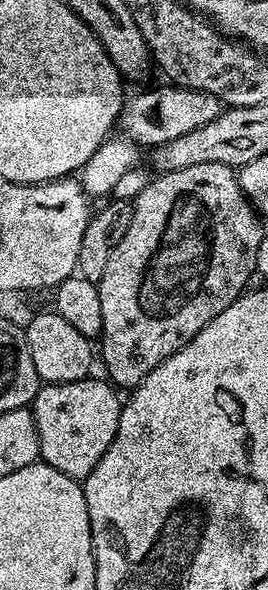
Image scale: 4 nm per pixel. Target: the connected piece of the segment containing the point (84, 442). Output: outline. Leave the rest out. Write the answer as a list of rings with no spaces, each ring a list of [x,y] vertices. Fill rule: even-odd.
[[[90,376],[74,382],[51,382],[42,385],[31,403],[35,428],[41,441],[40,461],[63,472],[63,476],[68,478],[85,479],[93,471],[95,464],[103,460],[103,452],[111,448],[111,440],[115,440],[115,432],[119,428],[122,395],[117,395],[120,393],[104,377],[101,378]]]

